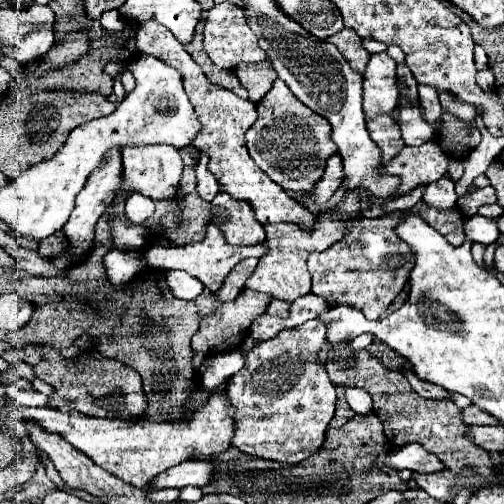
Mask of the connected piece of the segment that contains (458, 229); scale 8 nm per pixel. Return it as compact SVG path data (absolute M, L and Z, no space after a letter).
M420 204L422 208L416 210L422 214L422 218L426 222L430 222L430 226L434 226L440 234L456 234L458 240L456 244L462 244L464 242L464 232L462 232L462 226L460 226L460 218L462 218L462 212L458 208L450 210L450 212L438 212L438 210L432 210L428 208L426 204Z

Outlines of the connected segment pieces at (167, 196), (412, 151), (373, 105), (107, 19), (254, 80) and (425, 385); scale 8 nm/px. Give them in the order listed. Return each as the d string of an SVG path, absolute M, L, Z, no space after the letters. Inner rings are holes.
M152 144L152 146L142 146L142 148L124 148L122 152L122 168L124 168L124 178L126 184L122 187L118 194L131 195L133 192L140 192L145 197L153 200L172 200L176 198L176 188L180 182L180 174L182 174L182 158L178 154L178 150L174 146L168 144Z
M426 142L418 148L406 146L400 156L386 164L386 172L400 176L398 196L410 192L414 186L430 184L446 174L448 156L436 142Z
M386 52L372 54L363 78L363 111L366 118L372 118L372 114L392 112L398 106L396 64Z
M116 10L104 12L102 18L100 18L100 22L102 22L102 28L108 30L108 32L120 32L124 28L124 22L120 20L120 14Z
M268 60L256 64L240 64L234 68L234 74L240 84L248 90L248 100L254 104L270 90L272 82L278 78Z
M404 368L402 374L404 374L404 378L410 382L412 390L416 390L420 396L424 396L424 398L436 398L436 400L438 400L438 398L446 398L446 390L444 390L444 388L440 388L440 386L436 386L436 384L432 384L432 382L422 382L420 378L416 378L416 374L414 374L412 370Z

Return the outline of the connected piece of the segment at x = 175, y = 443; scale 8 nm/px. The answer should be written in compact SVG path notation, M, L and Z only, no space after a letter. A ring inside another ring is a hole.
M214 392L208 396L206 404L190 410L184 420L174 422L152 422L142 416L120 420L120 418L92 418L80 414L78 410L60 412L54 408L26 408L18 402L8 402L8 422L34 420L44 430L62 434L76 450L92 458L94 464L102 466L120 480L132 484L134 488L146 490L150 482L164 470L194 458L196 454L212 456L232 448L234 436L234 414L236 408L230 404L224 392Z

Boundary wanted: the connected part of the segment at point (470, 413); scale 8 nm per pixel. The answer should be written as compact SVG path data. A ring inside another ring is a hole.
M468 406L468 408L464 408L462 410L462 420L466 422L466 424L486 424L486 426L492 426L492 424L498 424L496 422L496 418L492 418L488 412L482 412L480 408L476 408L476 406Z

